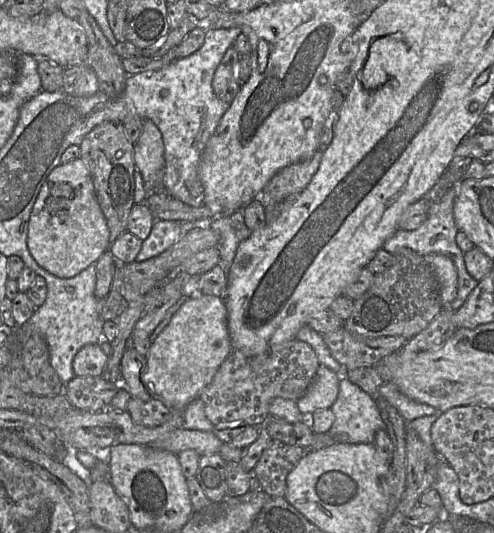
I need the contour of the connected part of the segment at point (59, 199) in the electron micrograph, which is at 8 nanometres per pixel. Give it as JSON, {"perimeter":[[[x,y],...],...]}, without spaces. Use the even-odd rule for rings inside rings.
{"perimeter":[[[82,158],[55,167],[33,206],[27,245],[38,263],[52,275],[72,278],[97,263],[109,249],[110,231],[97,200],[91,172]]]}

